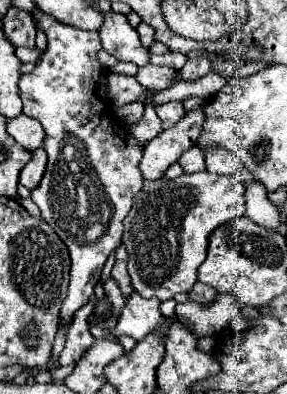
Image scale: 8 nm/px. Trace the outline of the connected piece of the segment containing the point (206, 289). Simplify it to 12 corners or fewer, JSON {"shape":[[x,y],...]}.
{"shape":[[196,282],[188,300],[208,306],[216,298],[212,286]]}

